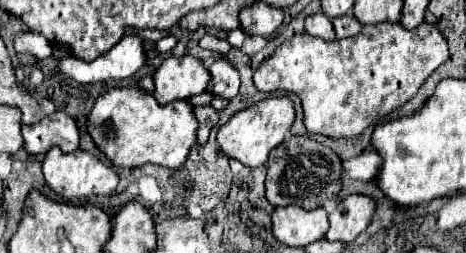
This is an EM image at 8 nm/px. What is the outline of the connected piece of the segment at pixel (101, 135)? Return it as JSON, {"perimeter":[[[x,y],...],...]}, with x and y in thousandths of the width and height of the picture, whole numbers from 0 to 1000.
{"perimeter":[[[296,340],[236,348],[219,364],[185,482],[185,514],[202,545],[206,577],[240,632],[240,648],[275,664],[318,640],[373,672],[386,664],[412,569],[421,569],[421,506],[425,474],[403,395],[343,419],[326,372]]]}

